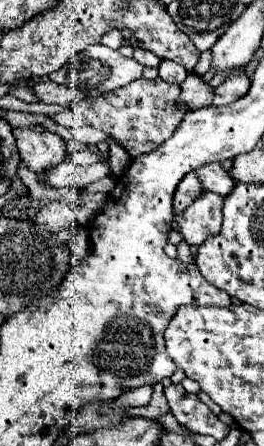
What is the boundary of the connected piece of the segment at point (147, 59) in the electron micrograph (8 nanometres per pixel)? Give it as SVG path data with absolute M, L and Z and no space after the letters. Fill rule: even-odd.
M135 47L135 49L133 49L133 57L135 57L141 65L147 65L147 67L157 67L159 61L161 61L161 59L157 59L151 51L145 51L145 49L141 49L141 47Z

